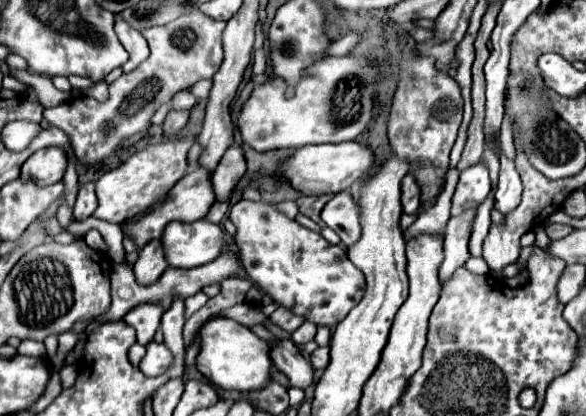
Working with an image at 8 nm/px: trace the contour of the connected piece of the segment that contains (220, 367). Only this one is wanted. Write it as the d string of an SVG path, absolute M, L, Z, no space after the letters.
M212 319L208 321L202 329L202 353L198 355L196 361L196 369L210 379L210 383L214 383L220 389L226 391L260 391L266 385L270 385L272 377L270 377L270 369L272 369L272 361L270 361L270 345L260 339L258 335L254 335L248 327L232 321L232 319Z

